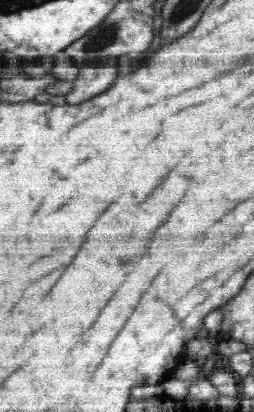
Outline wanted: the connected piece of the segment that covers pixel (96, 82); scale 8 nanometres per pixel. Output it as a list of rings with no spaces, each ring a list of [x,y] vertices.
[[[116,63],[101,64],[101,67],[79,67],[77,79],[73,81],[73,89],[65,94],[67,104],[81,103],[91,99],[103,91],[107,91],[117,79]]]

